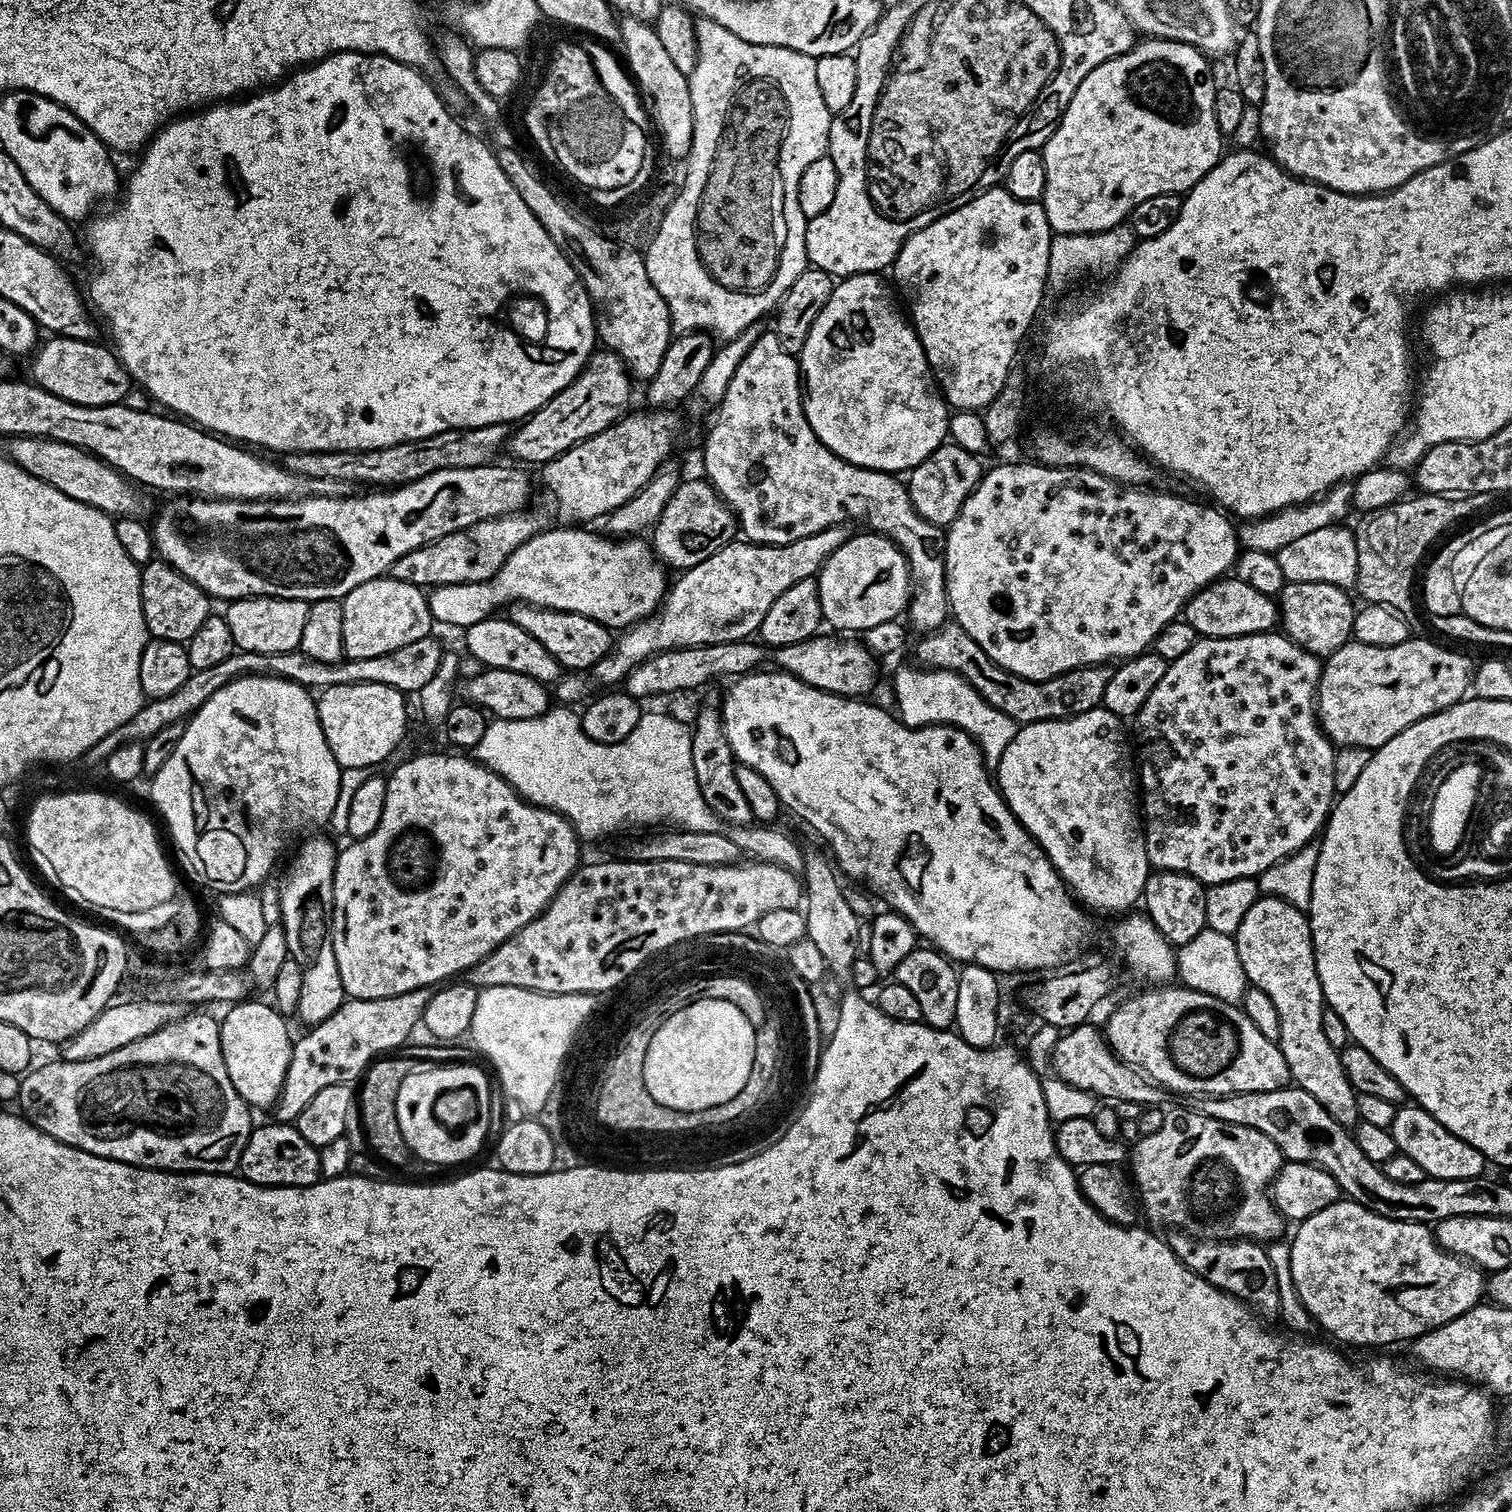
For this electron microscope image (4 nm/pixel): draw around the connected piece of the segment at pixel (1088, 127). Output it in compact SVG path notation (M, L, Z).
M1148 38L1137 43L1128 52L1116 56L1098 65L1074 90L1066 110L1060 115L1060 123L1056 125L1054 134L1044 143L1044 165L1046 166L1046 190L1044 191L1043 206L1048 224L1053 233L1062 235L1086 235L1088 233L1104 232L1116 225L1123 225L1131 217L1134 206L1146 198L1154 198L1154 194L1187 193L1203 176L1218 163L1222 155L1220 147L1226 144L1225 137L1218 130L1218 117L1214 114L1214 98L1218 81L1212 77L1212 68L1208 65L1209 57L1192 44L1181 40L1162 40Z

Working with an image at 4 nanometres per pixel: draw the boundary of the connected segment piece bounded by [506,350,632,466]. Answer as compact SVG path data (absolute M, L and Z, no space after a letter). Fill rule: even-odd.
M596 350L590 355L584 371L574 382L564 387L550 402L527 417L509 435L506 452L524 462L541 466L568 451L592 435L608 429L629 407L630 374L619 355L607 350Z

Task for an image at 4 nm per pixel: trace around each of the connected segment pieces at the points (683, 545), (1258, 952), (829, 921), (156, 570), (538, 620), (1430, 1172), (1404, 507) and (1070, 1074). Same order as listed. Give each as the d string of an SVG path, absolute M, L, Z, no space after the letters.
M681 479L661 516L651 529L650 545L660 564L669 569L685 570L725 550L737 539L736 515L707 479Z
M1261 895L1246 911L1234 939L1249 985L1267 994L1270 1002L1274 1002L1274 1010L1278 1010L1278 1043L1295 1087L1306 1090L1306 1094L1317 1100L1330 1118L1345 1126L1355 1125L1360 1120L1356 1101L1358 1093L1350 1086L1346 1070L1342 1070L1339 1051L1323 1034L1326 1005L1307 915L1290 902Z
M810 850L804 852L802 874L806 887L806 919L808 921L806 939L814 942L822 952L822 958L827 964L827 971L834 977L844 978L851 973L852 964L862 948L860 920L856 917L851 902L844 897L839 882L836 881L838 872L833 861L828 860L820 852L810 852Z
M153 558L141 567L140 597L144 621L149 633L157 640L186 642L194 638L198 626L202 626L210 614L210 597L204 593L203 587L159 558Z
M521 602L513 603L506 612L507 619L514 621L530 638L538 638L546 650L560 663L561 669L569 673L584 674L613 651L613 629L584 614L562 612L556 609L536 607Z
M1419 1106L1408 1107L1397 1107L1390 1129L1399 1155L1414 1158L1414 1162L1418 1162L1418 1166L1422 1166L1425 1177L1433 1180L1474 1178L1485 1175L1484 1155L1478 1150L1474 1150L1474 1146L1470 1146L1470 1142L1466 1142L1455 1136L1450 1130L1446 1130L1446 1126L1442 1126L1442 1122L1433 1118L1426 1109Z
M1414 496L1382 510L1363 513L1359 517L1360 525L1354 528L1358 556L1355 591L1360 591L1361 601L1392 608L1401 612L1405 618L1411 617L1412 583L1415 580L1417 583L1418 569L1425 559L1424 551L1427 550L1428 543L1433 543L1434 540L1430 526L1430 518L1434 518L1434 512L1430 516L1430 504L1434 506L1434 496Z
M1092 1022L1080 1024L1076 1028L1067 1029L1061 1035L1051 1054L1051 1071L1070 1086L1076 1087L1078 1090L1090 1092L1104 1102L1125 1100L1126 1102L1138 1102L1145 1106L1163 1105L1164 1096L1166 1097L1165 1089L1153 1084L1143 1072L1133 1068L1125 1060L1120 1060L1116 1053L1113 1052L1112 1047L1109 1046L1105 1033L1101 1029L1099 1032L1094 1024Z

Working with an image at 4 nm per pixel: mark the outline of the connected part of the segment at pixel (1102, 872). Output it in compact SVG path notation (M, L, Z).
M1103 706L1094 710L1086 710L1086 714L1078 714L1074 717L1025 724L1017 727L1010 746L1006 746L1002 758L995 761L994 764L994 783L999 788L1001 796L1004 797L1010 810L1015 814L1016 821L1040 843L1040 848L1048 855L1050 862L1056 868L1056 873L1064 879L1073 897L1085 909L1101 908L1104 912L1116 912L1115 914L1127 913L1129 910L1135 909L1132 908L1135 904L1137 907L1141 903L1144 887L1150 875L1150 865L1144 845L1144 829L1141 817L1138 815L1138 792L1136 789L1138 780L1134 775L1134 764L1130 759L1129 749L1128 752L1124 749L1127 744L1129 747L1130 740L1126 735L1125 725L1123 728L1120 724L1123 724L1121 717L1110 714L1110 710L1106 710Z

